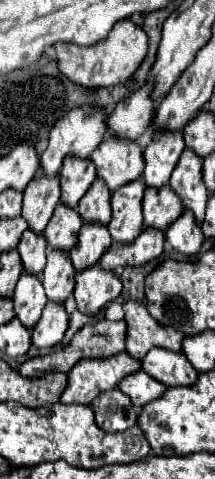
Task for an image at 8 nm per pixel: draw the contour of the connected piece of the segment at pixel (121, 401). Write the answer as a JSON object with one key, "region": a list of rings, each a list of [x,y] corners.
{"region":[[[119,389],[97,395],[91,407],[95,411],[97,425],[105,431],[125,431],[137,423],[137,413],[133,411],[129,397],[125,397]]]}

